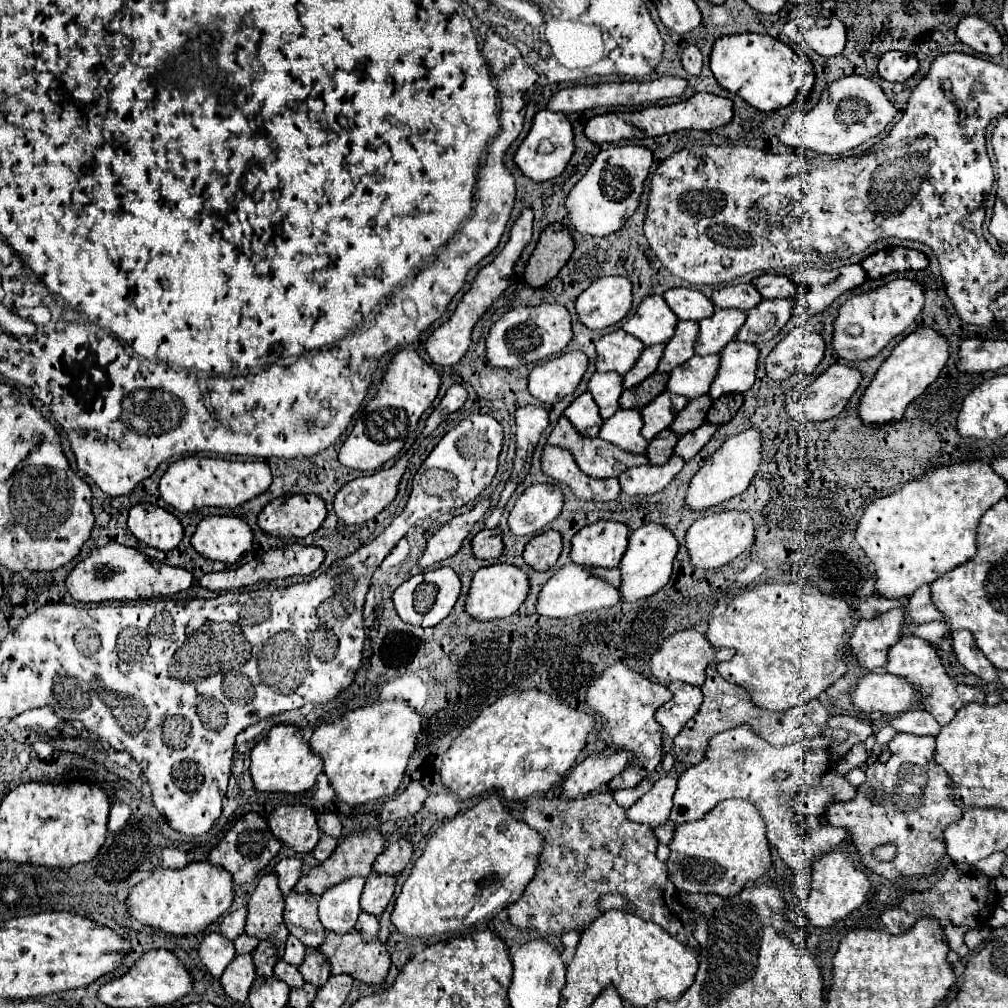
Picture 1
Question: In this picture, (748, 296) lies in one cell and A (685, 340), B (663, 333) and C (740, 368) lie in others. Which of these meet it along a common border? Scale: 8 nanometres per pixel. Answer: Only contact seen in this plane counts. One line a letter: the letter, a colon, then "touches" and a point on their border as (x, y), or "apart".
A: apart
B: apart
C: apart

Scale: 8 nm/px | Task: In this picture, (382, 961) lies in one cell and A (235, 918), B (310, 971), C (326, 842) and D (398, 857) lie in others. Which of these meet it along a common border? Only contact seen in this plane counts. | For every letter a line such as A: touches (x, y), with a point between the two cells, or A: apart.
A: apart
B: touches (325, 959)
C: apart
D: apart

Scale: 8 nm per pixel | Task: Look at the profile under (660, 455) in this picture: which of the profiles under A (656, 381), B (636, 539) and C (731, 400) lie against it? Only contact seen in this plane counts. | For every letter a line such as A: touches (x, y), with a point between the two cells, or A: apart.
A: apart
B: apart
C: apart

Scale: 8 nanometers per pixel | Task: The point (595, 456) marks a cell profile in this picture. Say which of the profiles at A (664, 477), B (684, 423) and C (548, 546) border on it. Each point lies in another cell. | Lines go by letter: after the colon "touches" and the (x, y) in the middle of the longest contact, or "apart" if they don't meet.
A: touches (630, 468)
B: apart
C: apart

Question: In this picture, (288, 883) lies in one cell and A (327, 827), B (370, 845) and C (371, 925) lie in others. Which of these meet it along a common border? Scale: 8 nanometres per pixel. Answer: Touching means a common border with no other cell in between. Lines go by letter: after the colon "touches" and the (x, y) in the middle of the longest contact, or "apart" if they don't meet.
A: apart
B: touches (297, 882)
C: apart

